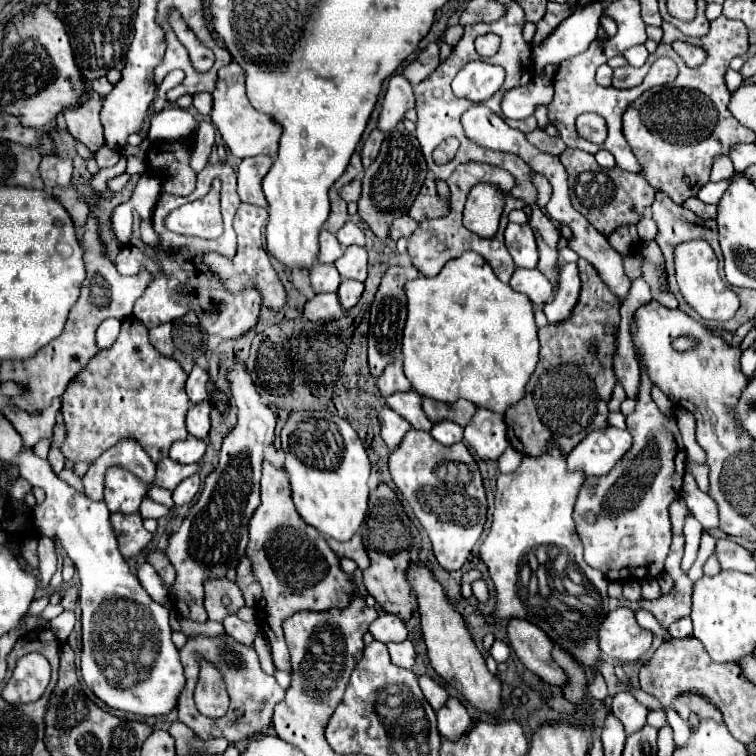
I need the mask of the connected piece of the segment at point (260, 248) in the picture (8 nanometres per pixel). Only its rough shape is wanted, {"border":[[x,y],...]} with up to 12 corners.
{"border":[[240,206],[236,256],[206,252],[228,292],[254,288],[278,312],[286,288],[270,264],[262,230],[268,212]]}

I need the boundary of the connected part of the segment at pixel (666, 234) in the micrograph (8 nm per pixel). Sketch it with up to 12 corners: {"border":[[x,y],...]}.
{"border":[[656,194],[652,220],[656,244],[674,280],[674,246],[684,240],[710,242],[726,282],[716,226],[700,220],[668,194]]}

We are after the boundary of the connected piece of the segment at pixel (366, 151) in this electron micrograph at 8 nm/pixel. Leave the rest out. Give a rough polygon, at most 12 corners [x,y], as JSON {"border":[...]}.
{"border":[[372,130],[362,146],[362,164],[368,168],[376,160],[384,134]]}

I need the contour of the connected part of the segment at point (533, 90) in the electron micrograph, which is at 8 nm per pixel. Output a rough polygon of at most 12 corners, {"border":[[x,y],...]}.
{"border":[[544,74],[504,94],[506,118],[528,118],[552,102]]}

